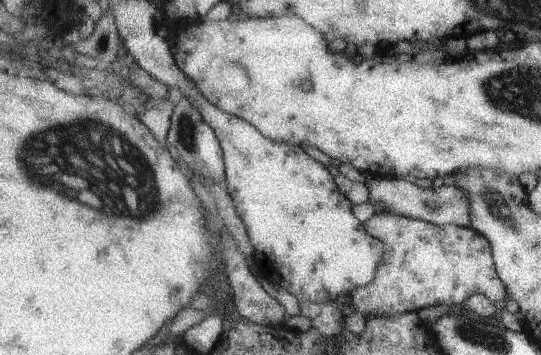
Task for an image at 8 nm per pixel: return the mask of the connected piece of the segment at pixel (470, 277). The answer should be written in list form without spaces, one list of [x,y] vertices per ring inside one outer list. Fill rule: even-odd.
[[[384,210],[364,224],[372,236],[384,241],[387,252],[375,279],[367,287],[350,293],[352,309],[362,315],[390,319],[438,305],[458,306],[472,295],[489,296],[500,305],[508,298],[506,283],[496,268],[491,242],[476,229],[437,225]]]

